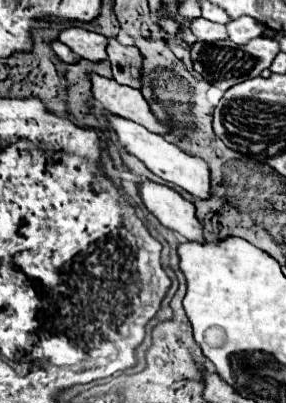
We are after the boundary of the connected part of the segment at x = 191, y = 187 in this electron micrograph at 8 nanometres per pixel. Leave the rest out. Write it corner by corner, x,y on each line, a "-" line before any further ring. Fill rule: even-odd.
105,113
105,119
111,125
111,129
119,135
119,143
131,155
135,155
137,159
141,159
147,165
149,171
153,171
155,175
159,175
161,179
165,179
169,183
175,183
177,187
189,191
195,197
201,197
201,199
209,197
209,185
211,185
211,181
209,181
209,167
207,167
205,161
187,155
177,145
169,143
163,135
155,135
155,133
147,131
143,125
139,125
135,121
127,121
127,119
123,119
119,115
111,115
111,113

